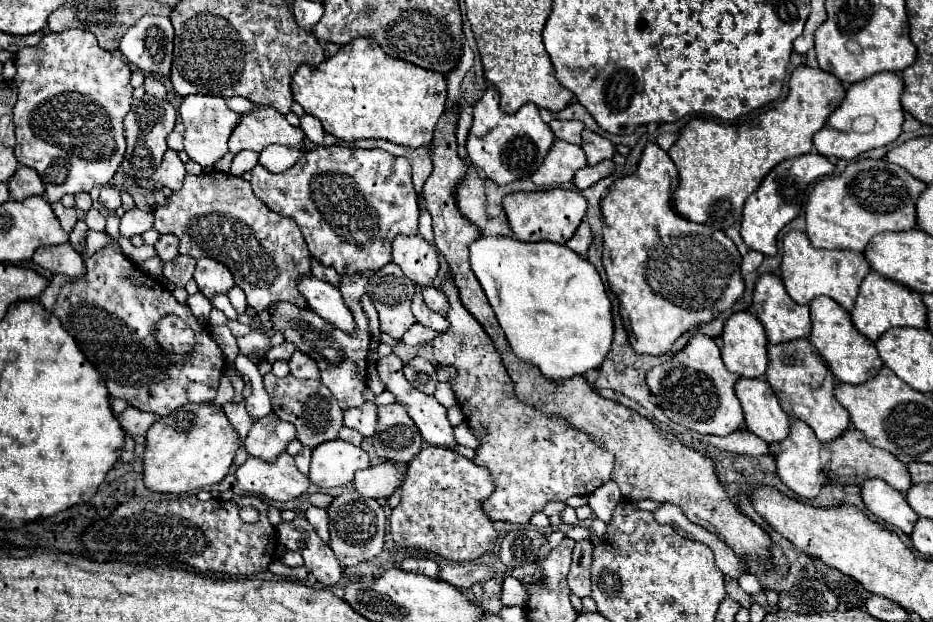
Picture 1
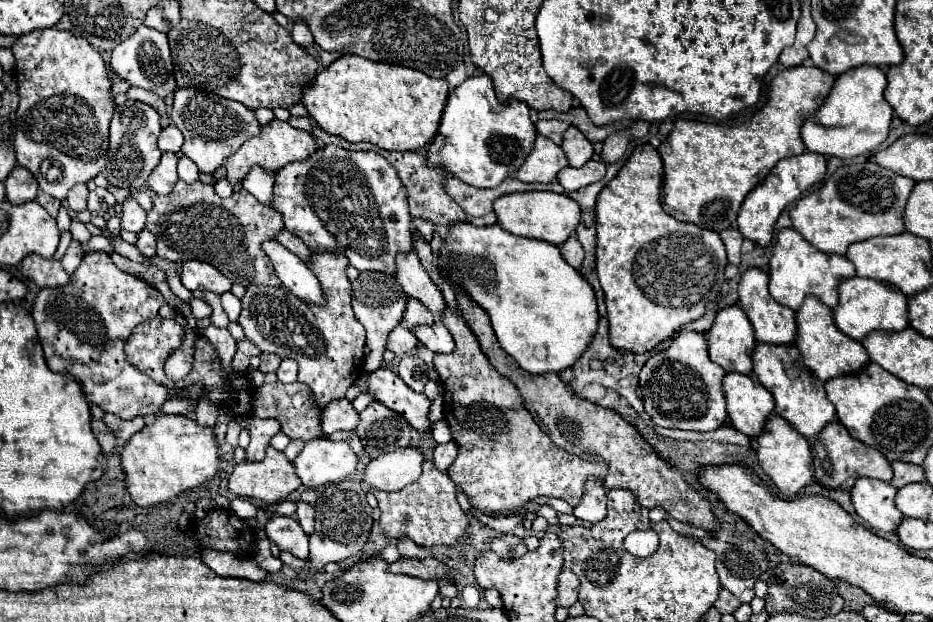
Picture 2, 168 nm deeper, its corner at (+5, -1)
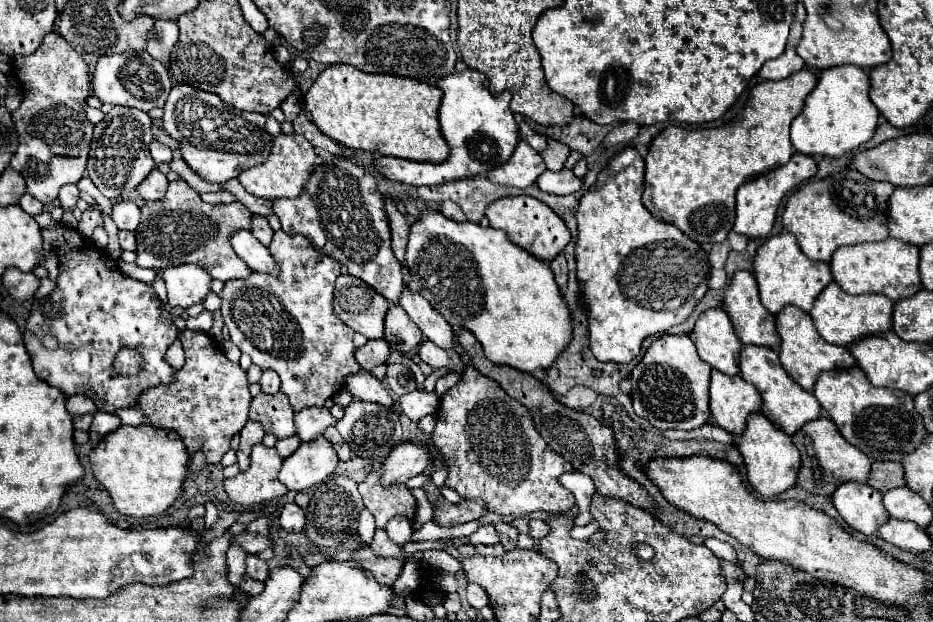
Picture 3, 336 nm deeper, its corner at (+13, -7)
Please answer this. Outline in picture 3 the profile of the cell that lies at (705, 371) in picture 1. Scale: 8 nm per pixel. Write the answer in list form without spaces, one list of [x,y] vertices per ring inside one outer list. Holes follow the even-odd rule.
[[[662,335],[658,337],[632,369],[632,403],[636,415],[648,419],[658,429],[696,429],[710,419],[708,409],[708,381],[712,367],[704,363],[690,335]]]

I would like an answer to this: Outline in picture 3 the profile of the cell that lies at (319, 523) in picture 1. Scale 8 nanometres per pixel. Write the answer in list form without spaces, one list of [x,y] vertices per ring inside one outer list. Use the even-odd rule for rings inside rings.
[[[290,503],[290,505],[284,505],[280,509],[280,515],[278,515],[278,521],[280,521],[280,527],[288,533],[300,533],[304,529],[304,523],[306,523],[306,517],[304,517],[304,509],[300,509],[296,503]]]

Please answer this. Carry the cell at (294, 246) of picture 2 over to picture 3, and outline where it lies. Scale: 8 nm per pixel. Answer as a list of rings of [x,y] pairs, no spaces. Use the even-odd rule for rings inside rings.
[[[252,215],[252,227],[250,227],[250,231],[252,231],[252,235],[254,235],[262,245],[270,245],[274,231],[270,229],[270,225],[268,225],[268,219],[266,219],[266,217]]]

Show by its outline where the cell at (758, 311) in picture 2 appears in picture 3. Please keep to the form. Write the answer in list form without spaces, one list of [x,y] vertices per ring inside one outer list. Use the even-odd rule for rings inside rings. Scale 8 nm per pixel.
[[[736,271],[726,293],[724,293],[724,309],[728,311],[734,331],[738,335],[738,339],[744,345],[764,345],[764,347],[772,347],[778,349],[780,345],[780,337],[776,333],[776,319],[772,313],[768,313],[758,297],[758,283],[754,279],[754,275],[750,271]]]

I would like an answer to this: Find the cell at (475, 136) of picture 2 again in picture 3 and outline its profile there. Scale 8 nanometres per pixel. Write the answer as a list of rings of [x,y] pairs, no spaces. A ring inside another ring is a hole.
[[[472,69],[446,75],[442,81],[438,81],[438,87],[444,91],[440,105],[440,125],[442,125],[442,135],[450,147],[450,157],[440,165],[414,163],[398,157],[376,157],[374,167],[384,179],[414,185],[414,187],[438,185],[464,177],[484,175],[490,169],[504,165],[514,153],[518,145],[518,125],[510,111],[510,99],[512,99],[510,91],[492,95],[488,89],[488,77]]]

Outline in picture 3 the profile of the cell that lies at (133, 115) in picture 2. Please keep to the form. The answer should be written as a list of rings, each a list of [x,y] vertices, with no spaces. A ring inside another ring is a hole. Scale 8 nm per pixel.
[[[112,107],[112,111],[106,113],[100,123],[94,125],[90,157],[86,163],[88,177],[108,199],[116,199],[120,195],[130,193],[154,169],[154,161],[148,151],[150,143],[152,119],[148,117],[148,113],[130,107]]]

